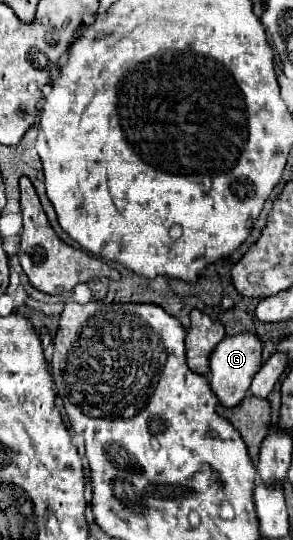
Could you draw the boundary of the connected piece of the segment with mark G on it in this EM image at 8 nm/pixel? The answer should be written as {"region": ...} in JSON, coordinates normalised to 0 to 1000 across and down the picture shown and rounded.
{"region":[[[809,619],[788,626],[761,626],[761,633],[747,633],[747,641],[734,641],[734,648],[720,652],[713,715],[768,756],[809,752],[843,733],[857,704],[877,693],[877,685],[891,681],[891,648],[898,648],[898,637],[877,622]]]}

